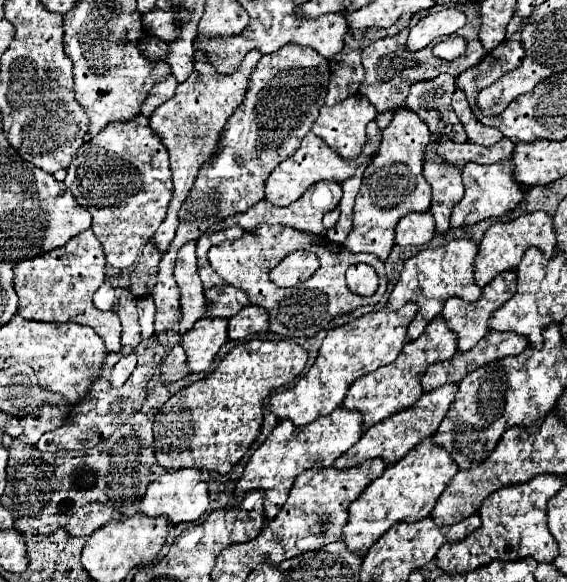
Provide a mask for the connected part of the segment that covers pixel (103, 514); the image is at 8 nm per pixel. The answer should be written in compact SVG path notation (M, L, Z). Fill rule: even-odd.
M88 503L84 507L80 507L68 521L68 525L64 527L70 535L76 537L88 537L90 533L94 533L96 529L104 527L108 521L112 521L112 509L102 505L102 503Z

